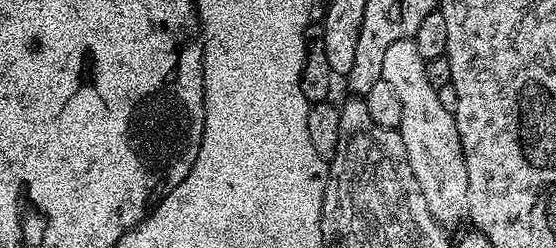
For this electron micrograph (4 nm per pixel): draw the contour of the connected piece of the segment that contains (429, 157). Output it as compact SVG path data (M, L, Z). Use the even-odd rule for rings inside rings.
M414 38L399 40L385 51L381 72L382 81L393 88L393 93L401 104L401 118L397 129L407 167L413 172L435 221L444 228L455 226L462 218L464 221L467 214L469 188L455 115L445 112L439 99L439 91L430 84L426 76L426 62L421 52L417 52Z

